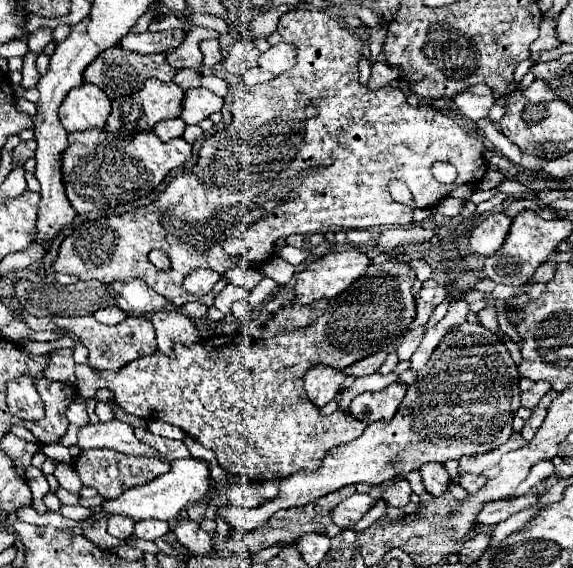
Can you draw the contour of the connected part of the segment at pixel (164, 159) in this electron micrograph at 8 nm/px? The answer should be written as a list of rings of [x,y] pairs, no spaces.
[[[88,129],[82,133],[68,133],[68,141],[70,147],[62,153],[62,175],[66,197],[78,213],[116,207],[152,193],[168,171],[184,167],[192,155],[192,145],[184,139],[164,143],[154,131],[112,137],[106,129]]]

